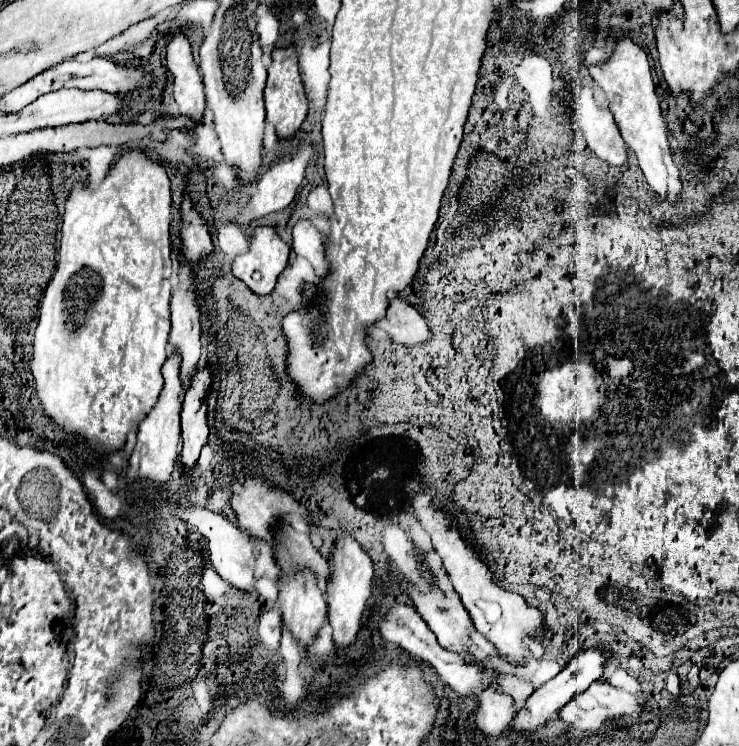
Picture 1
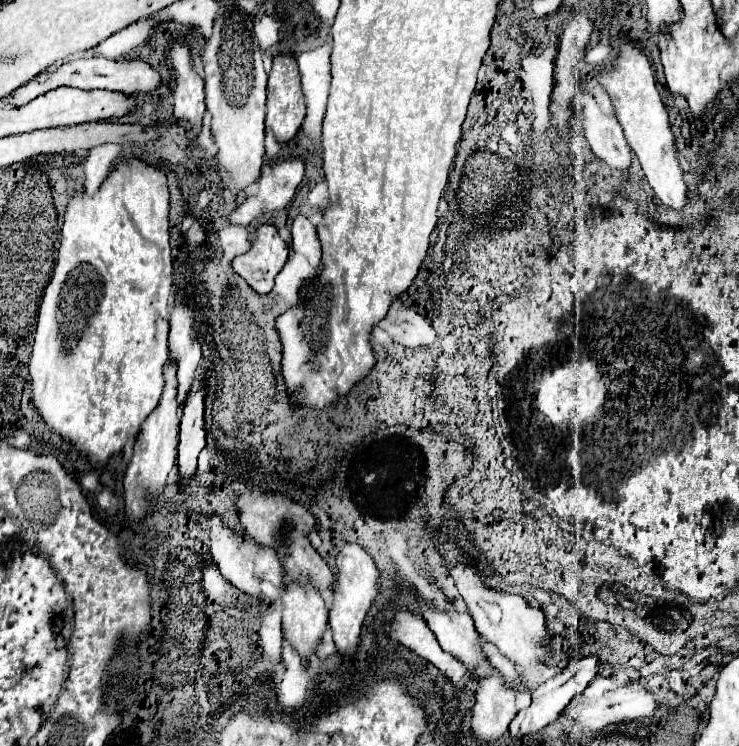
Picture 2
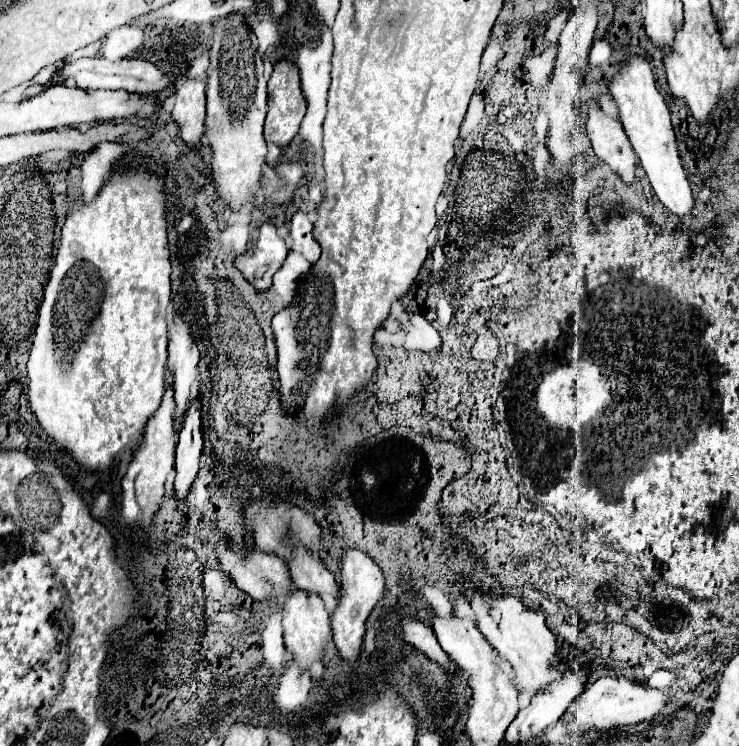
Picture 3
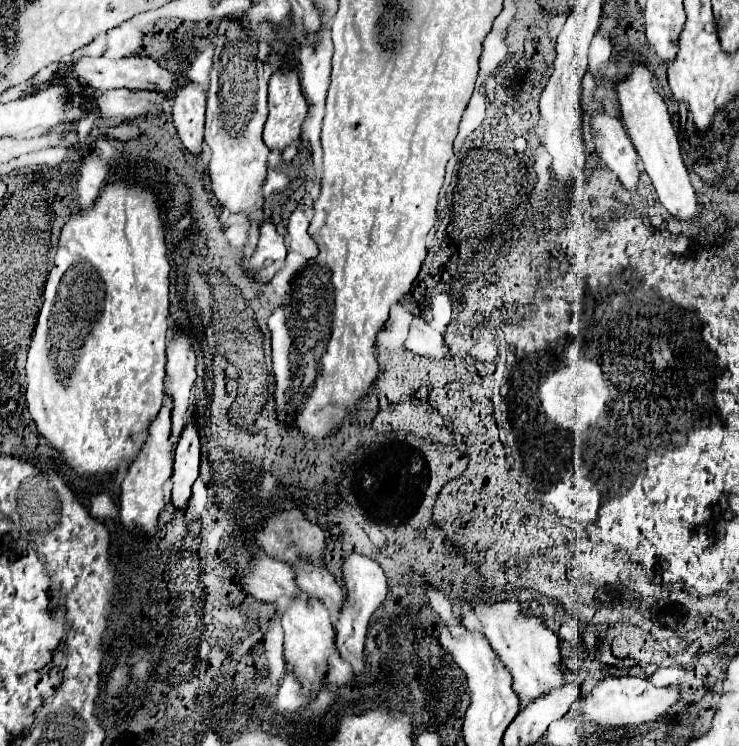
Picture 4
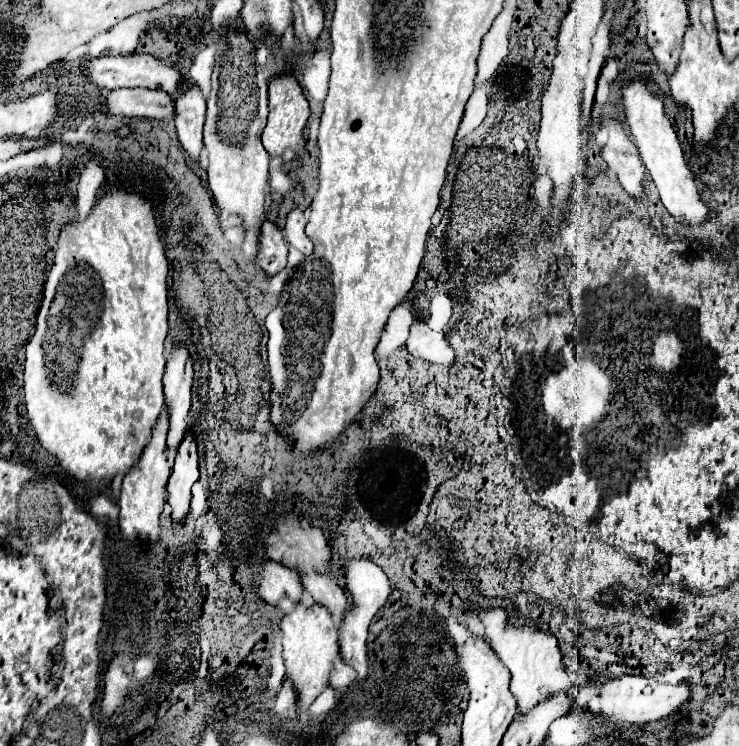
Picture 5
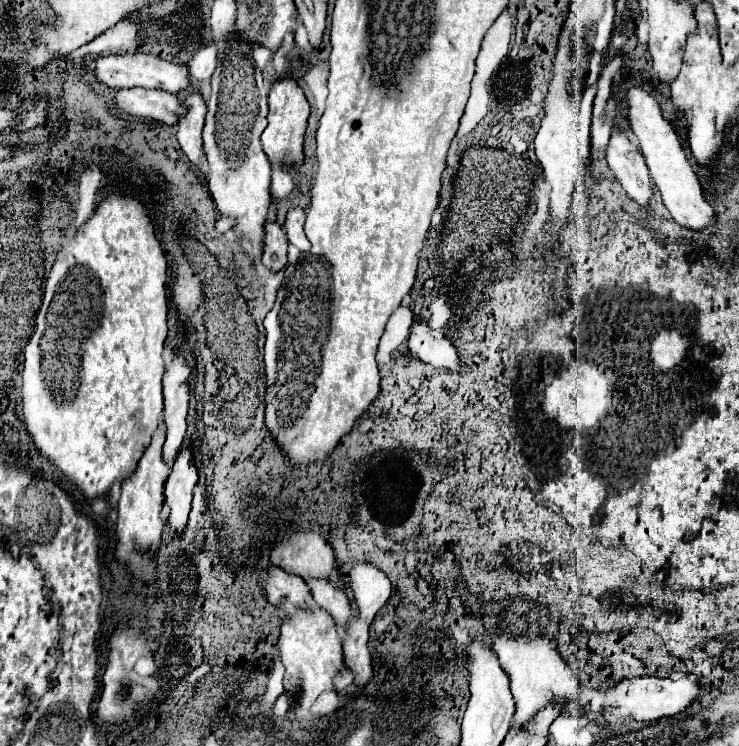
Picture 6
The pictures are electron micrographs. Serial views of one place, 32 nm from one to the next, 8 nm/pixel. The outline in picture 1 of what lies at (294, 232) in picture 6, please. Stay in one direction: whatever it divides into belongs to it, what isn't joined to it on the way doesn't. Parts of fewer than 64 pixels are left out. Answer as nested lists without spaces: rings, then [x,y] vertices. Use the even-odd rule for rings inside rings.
[[[298,220],[292,230],[292,238],[292,250],[304,256],[316,270],[316,276],[322,278],[328,272],[328,264],[324,260],[324,244],[320,232],[312,226],[310,220]]]

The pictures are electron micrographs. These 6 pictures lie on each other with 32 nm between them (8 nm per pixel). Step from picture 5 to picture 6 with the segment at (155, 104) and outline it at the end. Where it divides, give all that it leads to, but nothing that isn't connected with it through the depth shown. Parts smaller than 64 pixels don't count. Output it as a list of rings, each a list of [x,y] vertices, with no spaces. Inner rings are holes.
[[[130,88],[130,90],[116,90],[114,102],[120,110],[138,116],[138,118],[152,118],[174,126],[180,116],[184,116],[186,106],[178,94],[164,92],[164,90],[146,90],[146,88]]]

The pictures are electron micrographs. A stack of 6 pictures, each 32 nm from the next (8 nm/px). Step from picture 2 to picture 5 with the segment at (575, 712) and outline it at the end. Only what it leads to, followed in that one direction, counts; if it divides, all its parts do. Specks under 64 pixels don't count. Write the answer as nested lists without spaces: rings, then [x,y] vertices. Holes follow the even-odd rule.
[[[622,676],[618,680],[608,680],[600,686],[600,708],[592,710],[602,720],[624,720],[634,724],[646,724],[660,720],[678,712],[690,700],[690,686],[686,680],[676,684],[660,684],[646,676]]]

